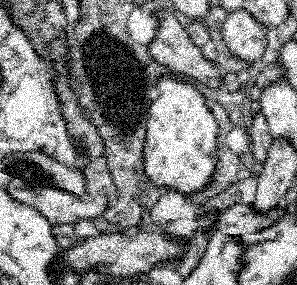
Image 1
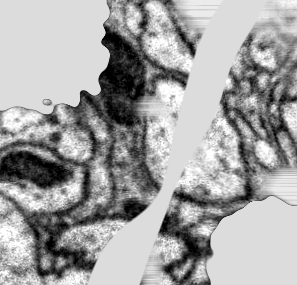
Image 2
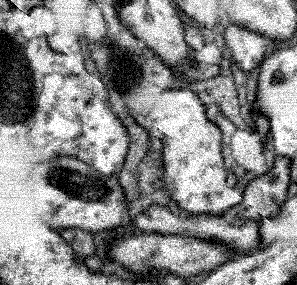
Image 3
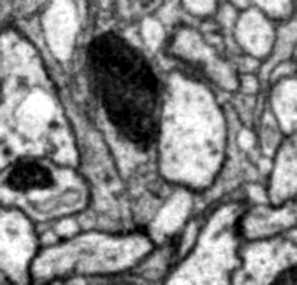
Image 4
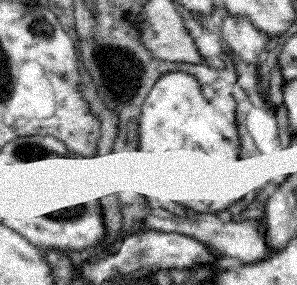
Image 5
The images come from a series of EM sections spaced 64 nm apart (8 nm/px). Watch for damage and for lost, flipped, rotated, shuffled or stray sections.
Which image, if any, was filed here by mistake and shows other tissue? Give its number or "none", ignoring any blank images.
none

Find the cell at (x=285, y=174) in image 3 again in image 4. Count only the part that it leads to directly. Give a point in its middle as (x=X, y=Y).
(x=295, y=162)

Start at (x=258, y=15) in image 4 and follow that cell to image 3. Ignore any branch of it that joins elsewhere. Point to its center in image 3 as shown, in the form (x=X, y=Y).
(x=248, y=48)

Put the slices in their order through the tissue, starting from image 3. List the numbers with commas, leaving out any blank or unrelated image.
3, 5, 2, 1, 4

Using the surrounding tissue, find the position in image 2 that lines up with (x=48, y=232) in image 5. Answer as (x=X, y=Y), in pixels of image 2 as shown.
(x=37, y=196)

